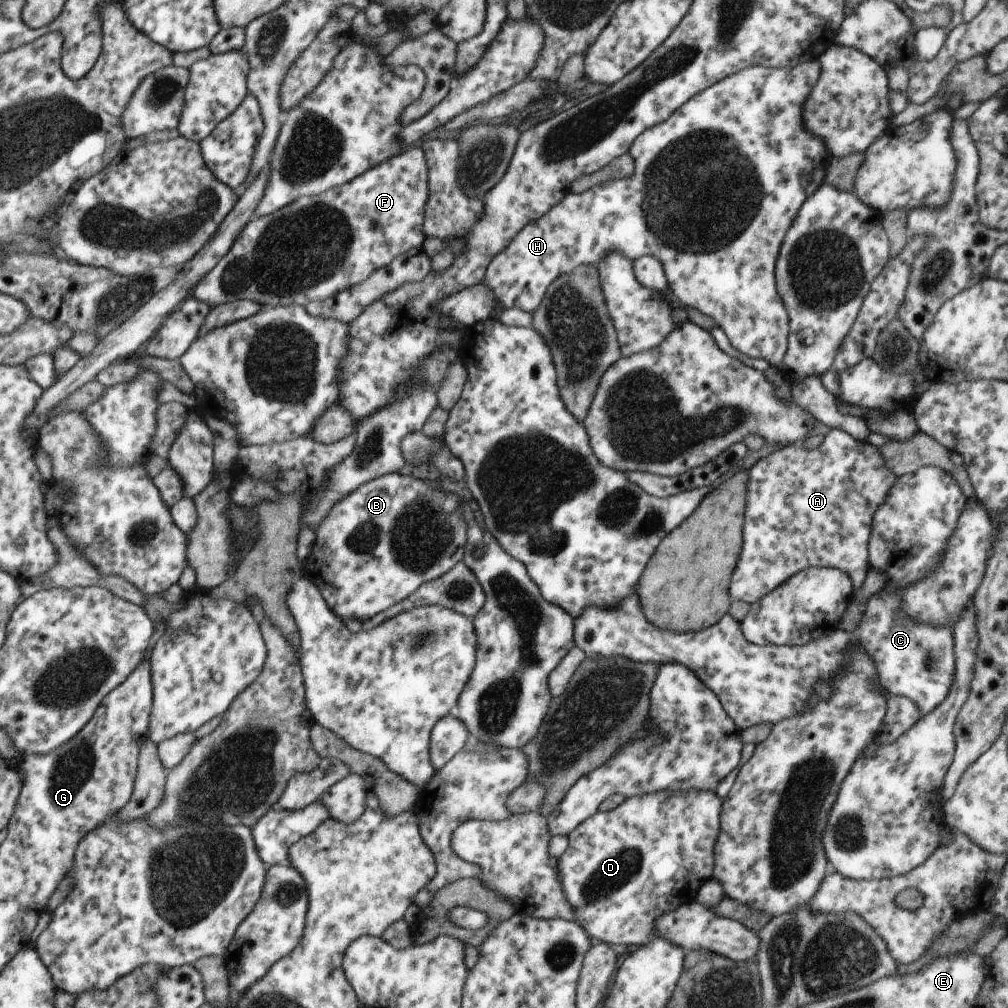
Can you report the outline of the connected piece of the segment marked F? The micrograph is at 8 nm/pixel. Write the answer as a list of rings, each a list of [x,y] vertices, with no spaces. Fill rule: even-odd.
[[[409,148],[342,186],[317,196],[302,196],[268,216],[253,217],[231,251],[196,284],[193,298],[211,308],[237,299],[254,300],[265,308],[290,304],[306,307],[312,300],[326,300],[336,292],[360,284],[376,270],[388,266],[396,256],[410,248],[423,246],[424,210],[429,196],[428,174],[423,150]]]

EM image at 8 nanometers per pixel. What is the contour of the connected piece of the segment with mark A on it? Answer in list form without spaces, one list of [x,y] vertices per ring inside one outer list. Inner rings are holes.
[[[828,429],[825,433],[824,441],[818,448],[806,450],[801,444],[786,446],[758,460],[749,469],[750,494],[746,494],[744,510],[744,544],[730,582],[732,600],[744,600],[752,605],[790,576],[810,566],[842,570],[850,576],[853,592],[862,588],[870,570],[868,542],[872,534],[874,512],[884,504],[898,476],[892,474],[884,464],[878,448],[866,441],[856,440],[841,429]]]

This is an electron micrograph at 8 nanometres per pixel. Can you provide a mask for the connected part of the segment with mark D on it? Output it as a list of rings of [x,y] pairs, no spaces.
[[[696,788],[686,789],[681,792],[674,792],[674,790],[660,790],[659,792],[652,792],[651,794],[637,794],[631,798],[625,798],[624,803],[620,804],[610,812],[598,812],[588,820],[584,820],[580,826],[576,826],[574,830],[568,834],[568,848],[566,852],[557,859],[558,864],[558,880],[562,884],[562,892],[568,900],[568,906],[572,906],[574,910],[574,921],[579,923],[586,934],[590,936],[593,943],[617,944],[620,946],[642,946],[652,941],[654,934],[654,920],[658,916],[662,916],[664,912],[672,912],[678,906],[686,904],[686,902],[697,901],[698,890],[703,884],[713,878],[715,868],[714,848],[720,836],[720,812],[722,812],[723,801],[717,798],[715,792],[708,792],[708,790],[697,790]]]

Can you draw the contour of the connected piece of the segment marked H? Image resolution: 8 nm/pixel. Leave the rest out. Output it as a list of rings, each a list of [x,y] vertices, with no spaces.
[[[808,57],[804,63],[800,63],[793,68],[750,66],[749,68],[740,70],[737,74],[716,82],[716,84],[706,88],[703,92],[692,96],[665,122],[644,130],[637,140],[634,140],[632,148],[629,151],[634,160],[634,174],[630,178],[608,180],[597,186],[592,186],[592,188],[586,190],[586,192],[582,192],[582,194],[573,194],[569,190],[556,206],[552,206],[538,220],[528,222],[512,238],[508,247],[504,248],[502,252],[498,252],[492,258],[492,262],[488,264],[483,283],[494,292],[494,298],[496,298],[501,306],[500,310],[503,311],[510,307],[518,307],[533,314],[542,303],[542,300],[544,300],[548,286],[551,286],[556,278],[560,278],[562,274],[570,274],[572,270],[576,270],[579,266],[594,265],[597,267],[612,252],[620,252],[624,258],[628,258],[630,261],[638,260],[638,258],[642,258],[645,255],[656,256],[662,262],[662,267],[667,277],[671,278],[672,294],[680,300],[680,304],[693,307],[695,310],[702,312],[702,315],[710,316],[718,324],[718,327],[726,332],[726,336],[732,342],[732,346],[736,350],[740,350],[742,354],[746,354],[746,356],[750,356],[751,358],[768,360],[771,366],[782,370],[784,356],[786,356],[786,350],[788,350],[790,322],[786,306],[784,306],[784,302],[778,295],[778,290],[775,286],[775,262],[778,259],[782,240],[784,240],[788,228],[792,226],[792,220],[796,218],[798,210],[808,199],[808,196],[816,192],[825,182],[826,168],[828,168],[831,160],[830,152],[828,152],[826,144],[822,142],[822,138],[810,134],[804,128],[806,124],[802,120],[806,98],[810,96],[810,92],[812,92],[814,84],[818,82],[820,74],[821,66],[819,60],[814,60],[811,57]]]

